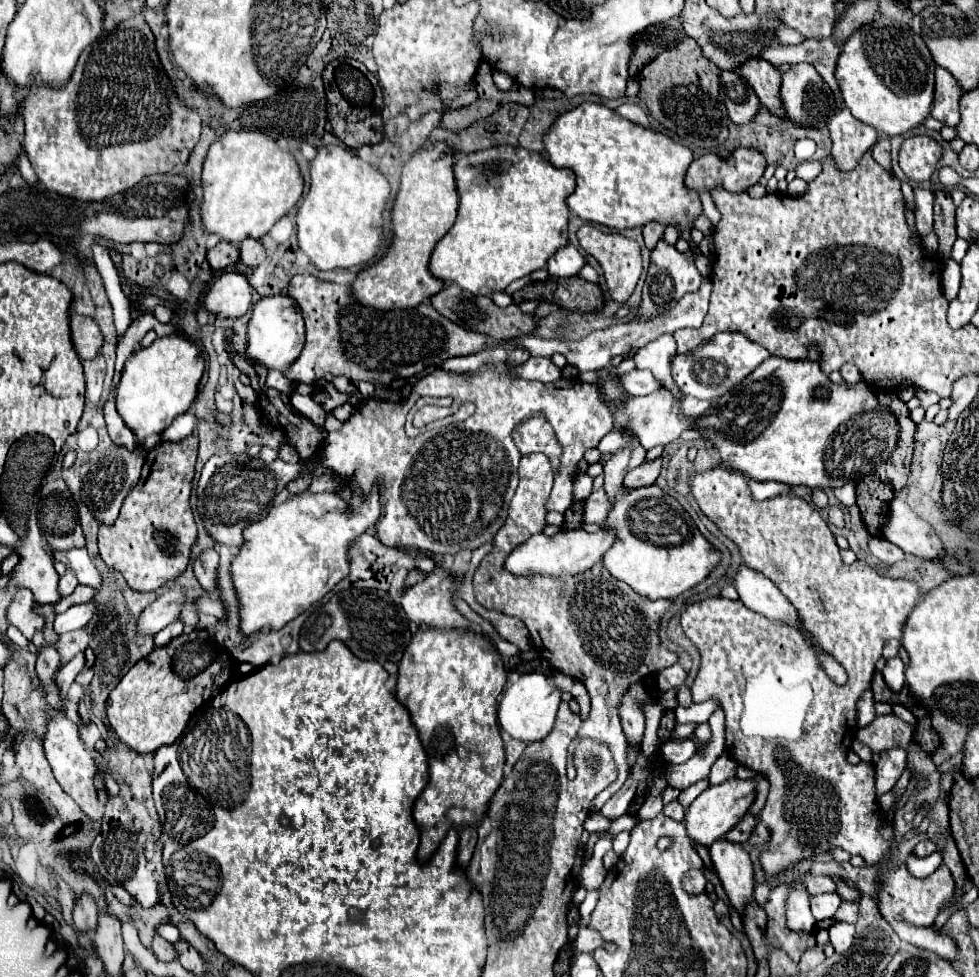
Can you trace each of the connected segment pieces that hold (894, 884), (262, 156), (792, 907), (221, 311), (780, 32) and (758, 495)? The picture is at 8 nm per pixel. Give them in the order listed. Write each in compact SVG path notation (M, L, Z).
M942 863L936 873L932 873L926 879L914 879L908 875L906 865L900 865L898 869L890 869L880 877L880 887L878 887L878 897L880 897L880 915L892 925L892 929L898 933L898 937L906 943L912 943L916 947L928 949L936 953L942 959L956 959L954 951L954 941L942 937L932 929L932 923L938 915L940 905L952 897L954 889L954 879L948 867Z
M238 131L226 133L220 141L210 145L202 167L202 193L200 217L204 233L238 245L246 237L262 239L272 225L298 203L302 177L296 161L288 151L280 149L274 139L258 131Z
M788 883L794 891L788 897L788 911L786 911L786 919L788 919L788 927L792 931L812 931L816 921L810 913L810 897L808 891L802 883Z
M232 269L220 273L220 277L212 283L210 291L206 293L204 307L216 317L244 317L250 309L250 297L252 289L246 277Z
M788 25L776 27L776 37L778 37L778 41L784 43L784 45L798 45L798 43L804 41L804 37L802 37L800 33L796 33L794 29L790 29Z
M748 479L748 483L750 483L754 499L758 499L758 501L792 493L792 487L790 485L782 485L782 483L756 483L752 479Z

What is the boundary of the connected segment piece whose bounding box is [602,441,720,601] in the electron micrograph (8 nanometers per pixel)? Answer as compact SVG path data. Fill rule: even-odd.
M634 441L634 449L620 449L604 465L606 483L614 483L608 491L612 497L612 509L604 521L604 531L614 533L614 545L604 553L602 563L612 577L624 581L650 601L674 599L680 593L698 585L720 561L720 555L700 535L690 515L682 505L666 495L658 485L630 489L624 485L624 475L638 467L646 459L646 449ZM620 493L620 497L616 497Z

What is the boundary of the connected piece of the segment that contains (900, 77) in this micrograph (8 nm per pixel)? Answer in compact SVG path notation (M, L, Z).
M874 19L846 39L836 61L834 77L850 113L872 125L878 133L894 137L924 123L930 115L934 71L936 65L922 37L912 33L904 23Z

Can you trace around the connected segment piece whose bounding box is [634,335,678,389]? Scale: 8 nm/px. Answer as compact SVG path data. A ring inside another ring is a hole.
M660 335L634 355L636 369L648 369L666 389L678 389L672 379L672 357L676 357L676 343L672 335Z

